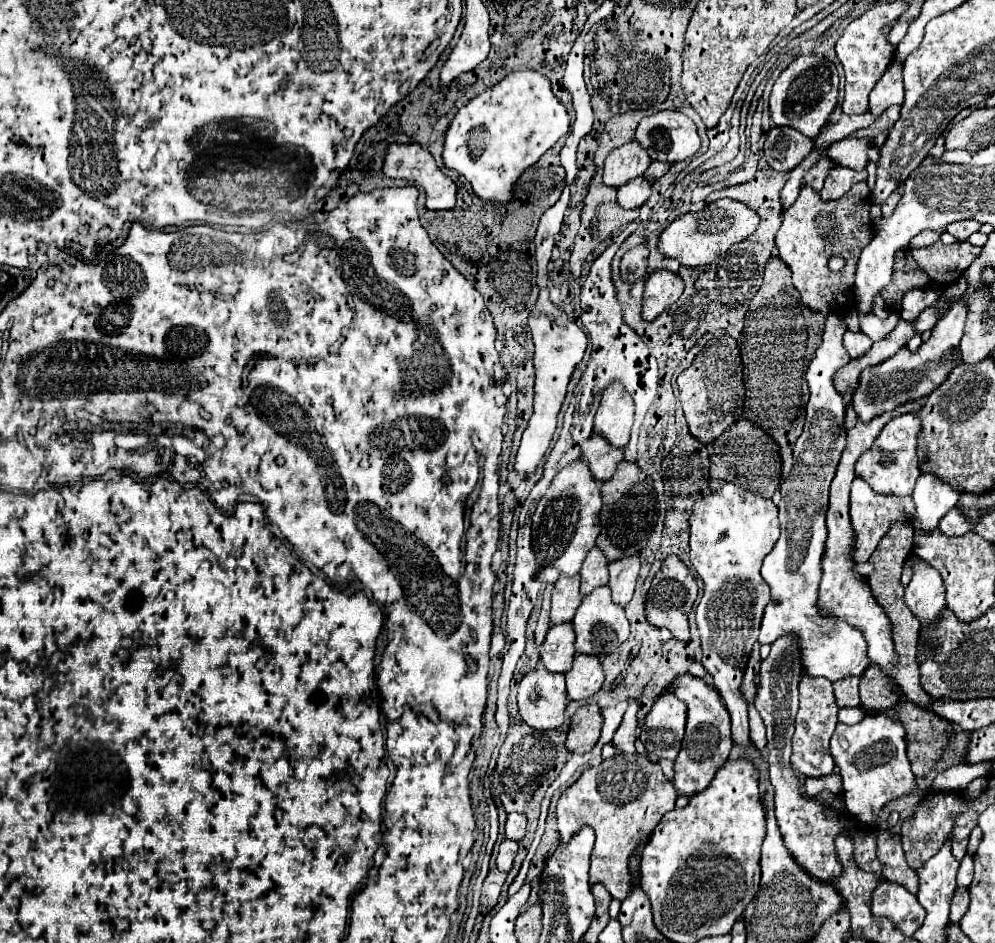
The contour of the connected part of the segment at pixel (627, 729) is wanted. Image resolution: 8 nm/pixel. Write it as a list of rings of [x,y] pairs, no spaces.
[[[630,701],[628,703],[628,709],[624,713],[624,719],[614,735],[614,747],[618,751],[624,751],[624,753],[634,753],[636,747],[634,747],[634,741],[636,741],[636,727],[638,727],[638,703]]]

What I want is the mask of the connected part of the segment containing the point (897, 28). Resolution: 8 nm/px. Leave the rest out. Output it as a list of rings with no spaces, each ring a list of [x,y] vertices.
[[[908,21],[908,23],[898,23],[892,28],[888,38],[894,46],[897,46],[902,38],[904,38],[910,27],[910,23],[912,23],[912,21]]]

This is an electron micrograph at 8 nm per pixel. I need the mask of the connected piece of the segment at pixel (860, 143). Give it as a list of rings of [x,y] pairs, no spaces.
[[[846,137],[838,143],[834,143],[826,153],[832,161],[838,161],[840,165],[846,165],[854,171],[862,171],[868,165],[868,149],[874,145],[872,137]]]

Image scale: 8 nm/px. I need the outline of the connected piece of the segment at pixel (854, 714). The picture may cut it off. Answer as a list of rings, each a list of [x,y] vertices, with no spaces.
[[[846,707],[846,709],[840,709],[840,723],[844,725],[856,725],[858,721],[864,719],[864,711],[860,707]]]

